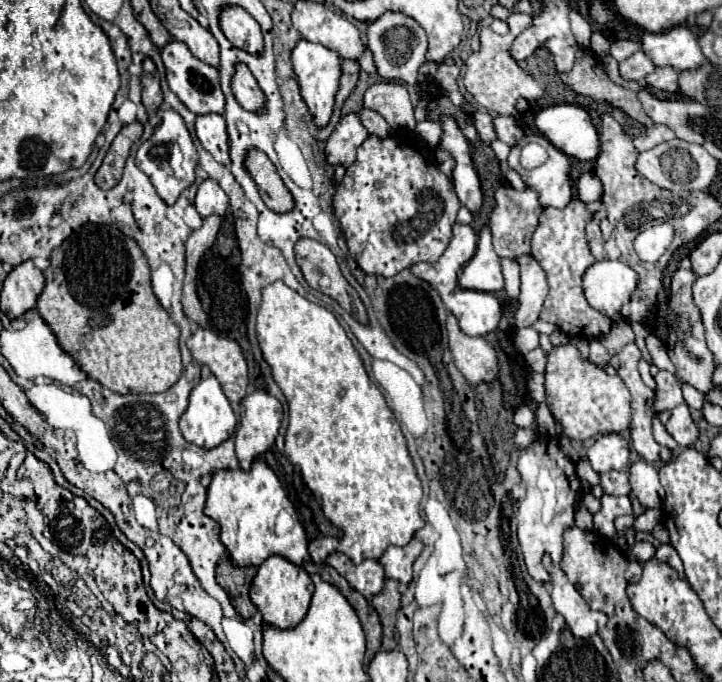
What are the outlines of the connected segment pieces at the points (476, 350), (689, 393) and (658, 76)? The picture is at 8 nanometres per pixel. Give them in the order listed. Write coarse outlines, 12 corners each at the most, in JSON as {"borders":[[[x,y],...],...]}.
{"borders":[[[448,315],[450,351],[470,385],[498,375],[486,337],[464,335]],[[682,385],[684,401],[694,411],[702,411],[704,401],[692,385]],[[656,67],[646,77],[650,87],[675,93],[676,69]]]}

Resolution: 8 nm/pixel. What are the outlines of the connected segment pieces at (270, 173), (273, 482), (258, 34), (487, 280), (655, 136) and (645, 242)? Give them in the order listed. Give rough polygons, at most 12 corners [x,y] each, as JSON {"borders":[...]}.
{"borders":[[[256,149],[246,169],[272,211],[288,213],[294,197],[276,167]],[[222,469],[204,513],[220,523],[234,565],[272,553],[302,565],[306,531],[274,533],[282,509],[296,519],[276,473]],[[242,7],[220,15],[226,39],[246,53],[260,55],[260,25]],[[488,227],[462,269],[462,289],[494,293],[504,287],[500,257]],[[664,125],[646,127],[634,137],[638,151],[648,151],[676,135]],[[656,225],[636,237],[642,261],[656,263],[666,253],[674,227]]]}

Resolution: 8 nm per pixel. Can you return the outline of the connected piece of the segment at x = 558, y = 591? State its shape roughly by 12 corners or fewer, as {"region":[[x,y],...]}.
{"region":[[548,554],[554,607],[574,637],[588,639],[607,622],[593,611],[574,583]]}

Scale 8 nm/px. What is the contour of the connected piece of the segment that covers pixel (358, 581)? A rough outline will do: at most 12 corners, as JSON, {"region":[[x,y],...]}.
{"region":[[330,553],[332,565],[366,599],[384,587],[376,559],[354,565],[344,553]]}

